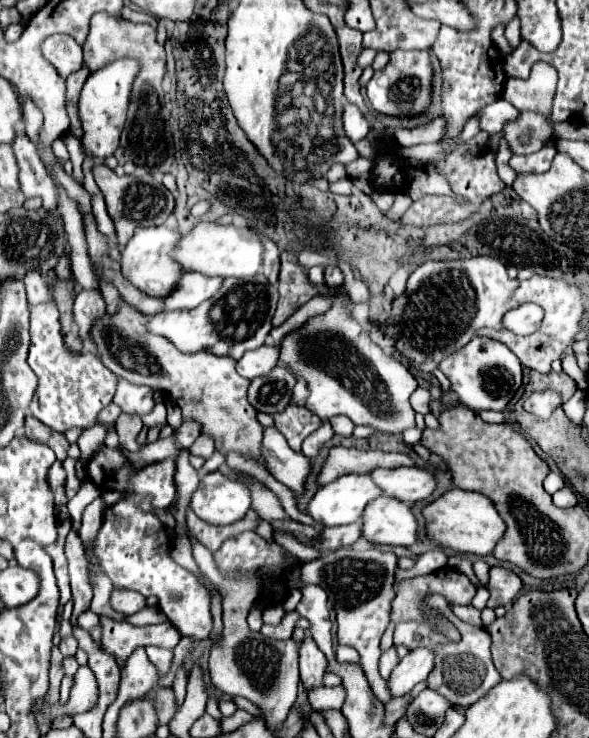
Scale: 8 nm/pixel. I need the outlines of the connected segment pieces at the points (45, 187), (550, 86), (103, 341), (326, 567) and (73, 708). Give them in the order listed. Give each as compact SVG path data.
M23 130L17 132L17 138L11 144L17 166L19 166L19 188L25 198L39 196L43 200L45 210L57 208L57 186L51 180L45 162L41 160L37 146L27 138Z
M537 62L531 70L529 80L507 78L503 98L519 110L535 110L541 114L551 114L551 94L555 92L557 70L547 62Z
M121 302L115 316L105 314L105 318L93 326L91 336L105 366L131 384L165 390L181 408L183 418L195 420L201 426L201 434L211 436L215 450L223 456L229 452L241 452L247 460L257 460L265 466L261 452L263 426L257 420L257 410L247 400L247 388L251 382L235 370L237 360L209 352L181 354L169 340L149 334L145 322L147 316Z
M341 548L337 552L327 552L317 560L311 560L301 566L299 588L303 586L303 578L307 584L319 584L337 610L337 636L339 644L353 646L361 656L361 666L367 674L369 686L375 696L385 704L391 700L391 694L385 686L385 680L379 676L379 640L389 624L391 602L395 598L395 570L397 556L393 552L381 552L379 548L371 550L351 550Z
M79 666L75 674L75 684L71 688L71 698L67 704L55 704L49 706L45 704L45 712L49 718L59 718L59 716L75 716L79 712L85 712L93 707L93 702L97 700L97 680L89 666Z

